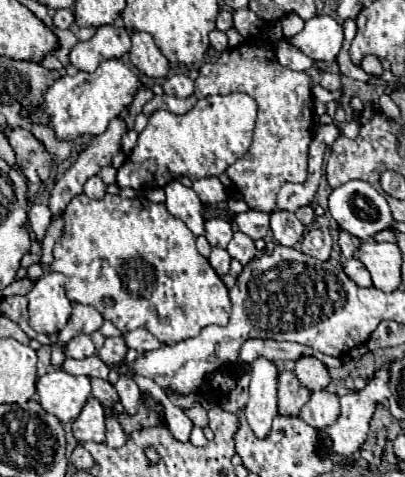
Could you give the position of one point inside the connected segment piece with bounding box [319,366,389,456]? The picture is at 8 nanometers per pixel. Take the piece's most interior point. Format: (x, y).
(344, 437)

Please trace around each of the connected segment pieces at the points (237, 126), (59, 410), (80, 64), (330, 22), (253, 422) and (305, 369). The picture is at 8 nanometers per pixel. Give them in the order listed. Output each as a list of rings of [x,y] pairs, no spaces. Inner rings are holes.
[[[247,94],[201,98],[195,108],[183,116],[159,110],[149,116],[149,124],[139,134],[135,148],[117,170],[115,184],[119,188],[147,190],[165,186],[179,176],[187,176],[191,180],[219,176],[251,146],[255,118],[257,104]]]
[[[65,370],[47,372],[37,380],[39,404],[61,422],[75,420],[91,394],[87,376],[71,376]]]
[[[99,26],[93,38],[77,42],[69,52],[69,62],[77,70],[95,70],[97,62],[109,58],[121,58],[131,48],[131,38],[125,28]]]
[[[315,16],[287,42],[313,60],[335,60],[343,44],[343,28],[331,16]]]
[[[257,358],[251,364],[249,404],[245,406],[245,418],[259,440],[267,438],[271,420],[277,416],[277,368],[267,358]]]
[[[299,358],[295,362],[295,376],[311,394],[325,390],[329,384],[329,372],[325,366],[321,366],[321,362],[317,362],[317,358]]]

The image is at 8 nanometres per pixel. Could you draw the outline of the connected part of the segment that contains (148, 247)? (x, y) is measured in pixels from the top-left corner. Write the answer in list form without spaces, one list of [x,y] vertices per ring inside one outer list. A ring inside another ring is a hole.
[[[79,194],[75,196],[67,208],[65,208],[65,228],[63,228],[63,234],[61,238],[55,242],[55,248],[53,248],[53,254],[55,254],[55,260],[51,264],[51,270],[53,272],[61,272],[67,276],[67,298],[71,302],[87,302],[87,298],[95,298],[95,302],[87,302],[87,306],[93,306],[105,320],[111,320],[119,330],[121,334],[129,332],[127,334],[127,346],[129,348],[135,348],[137,352],[147,352],[147,350],[157,350],[163,344],[177,344],[185,338],[193,338],[197,336],[205,326],[216,324],[220,326],[226,326],[229,321],[229,314],[231,314],[231,302],[229,302],[229,292],[225,288],[225,284],[221,282],[221,278],[217,276],[217,272],[211,268],[211,264],[207,258],[203,258],[197,248],[195,248],[195,236],[193,232],[179,220],[179,218],[173,218],[167,210],[165,210],[165,204],[155,204],[155,202],[149,202],[149,200],[143,200],[143,198],[121,198],[121,196],[111,196],[107,194],[105,198],[101,200],[91,200],[87,198],[85,194]],[[125,290],[151,290],[149,294],[125,294]]]

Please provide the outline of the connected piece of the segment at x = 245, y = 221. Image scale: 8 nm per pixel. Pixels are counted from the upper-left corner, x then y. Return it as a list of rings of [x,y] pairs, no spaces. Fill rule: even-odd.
[[[249,210],[249,212],[245,212],[245,214],[237,214],[237,216],[235,216],[235,222],[237,222],[237,226],[239,226],[239,230],[241,230],[243,234],[247,234],[247,236],[253,238],[253,240],[258,240],[267,236],[270,230],[270,216],[271,214],[267,214],[267,212]]]

